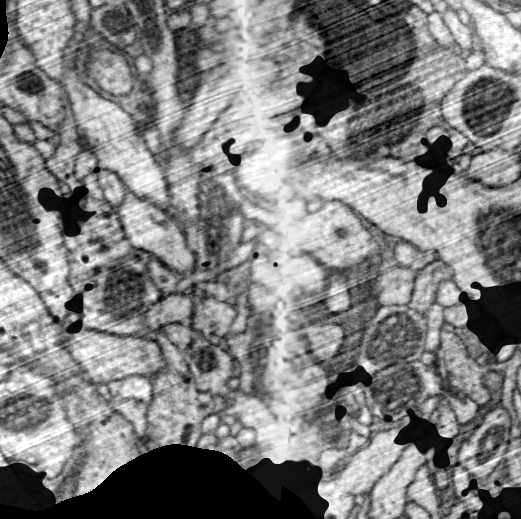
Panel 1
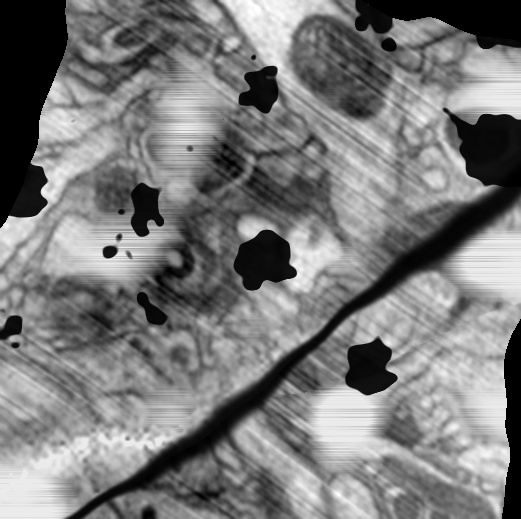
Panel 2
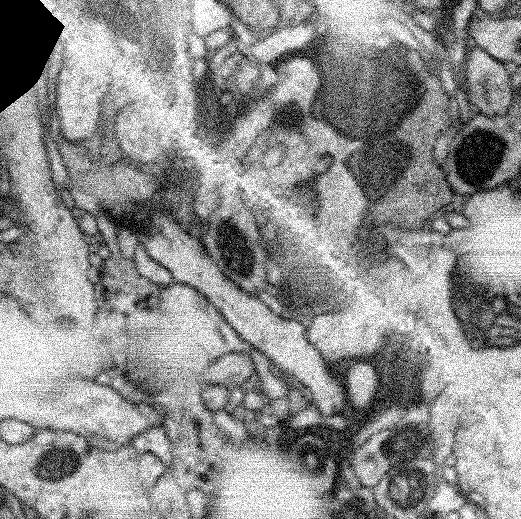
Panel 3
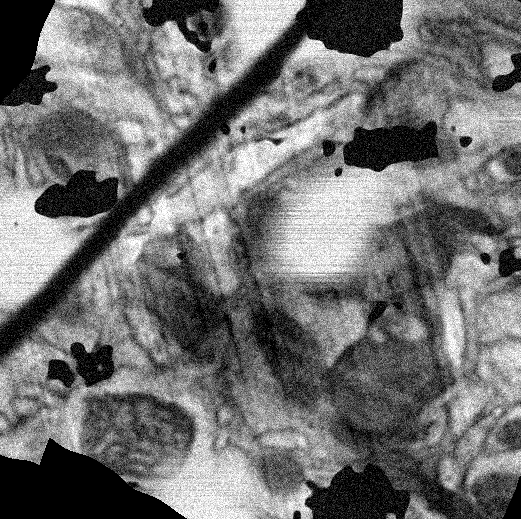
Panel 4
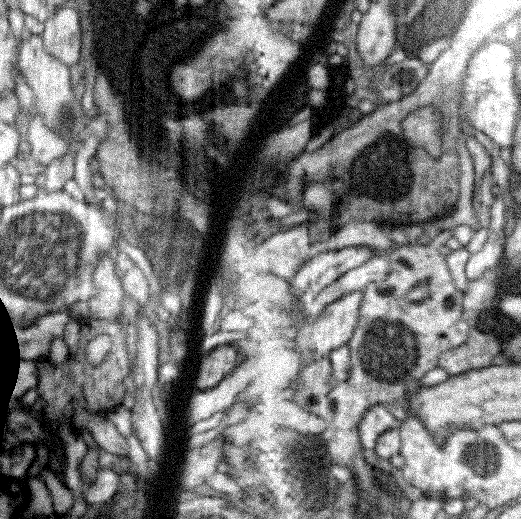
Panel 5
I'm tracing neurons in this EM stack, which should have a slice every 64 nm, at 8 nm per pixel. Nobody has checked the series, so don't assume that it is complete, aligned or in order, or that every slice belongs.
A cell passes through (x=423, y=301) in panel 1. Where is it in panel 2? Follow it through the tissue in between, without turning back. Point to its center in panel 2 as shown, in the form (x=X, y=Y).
(x=274, y=136)

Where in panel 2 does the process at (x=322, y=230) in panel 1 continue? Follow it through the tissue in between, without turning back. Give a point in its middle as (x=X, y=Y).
(x=309, y=245)

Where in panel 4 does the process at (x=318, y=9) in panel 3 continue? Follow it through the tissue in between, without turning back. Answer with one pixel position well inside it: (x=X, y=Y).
(x=463, y=410)

